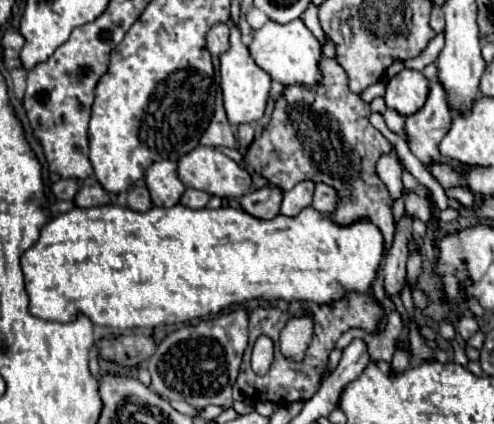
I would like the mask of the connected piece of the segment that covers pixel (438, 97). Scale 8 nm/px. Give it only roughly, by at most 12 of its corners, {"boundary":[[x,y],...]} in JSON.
{"boundary":[[432,83],[426,105],[406,117],[410,151],[426,165],[446,161],[438,145],[452,113],[446,93]]}

